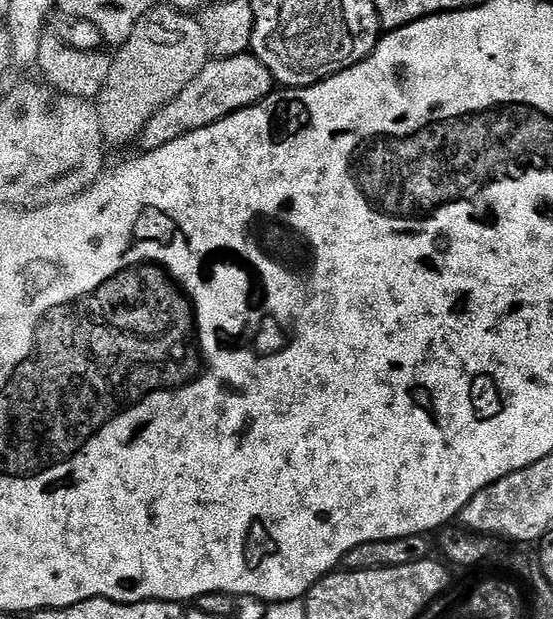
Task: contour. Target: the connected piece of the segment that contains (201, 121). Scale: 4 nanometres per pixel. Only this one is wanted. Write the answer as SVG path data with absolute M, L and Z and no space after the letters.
M254 55L242 57L221 57L208 60L206 67L177 95L177 99L170 101L143 129L141 142L143 149L150 151L165 147L165 143L173 143L173 139L181 139L186 133L201 131L237 111L256 105L265 100L273 91L271 72Z

